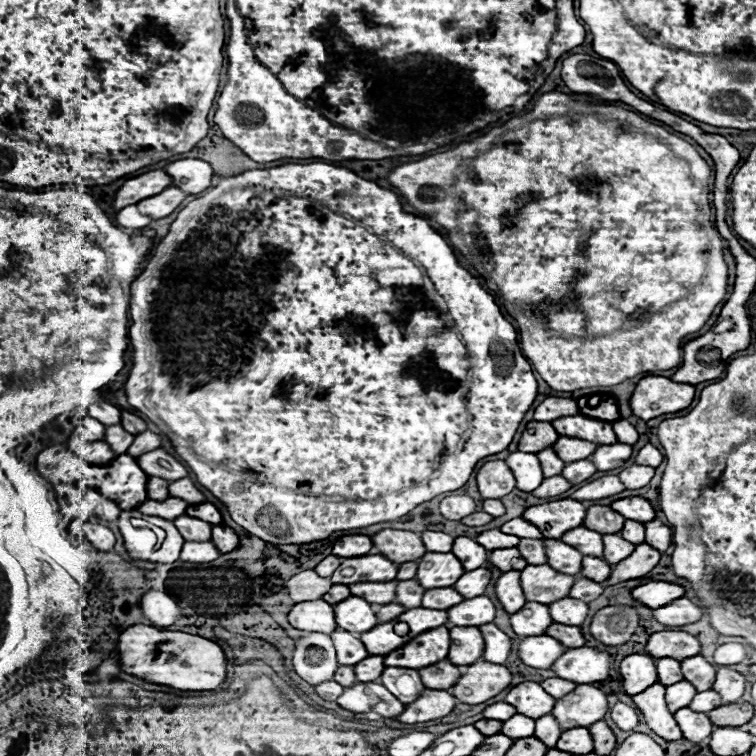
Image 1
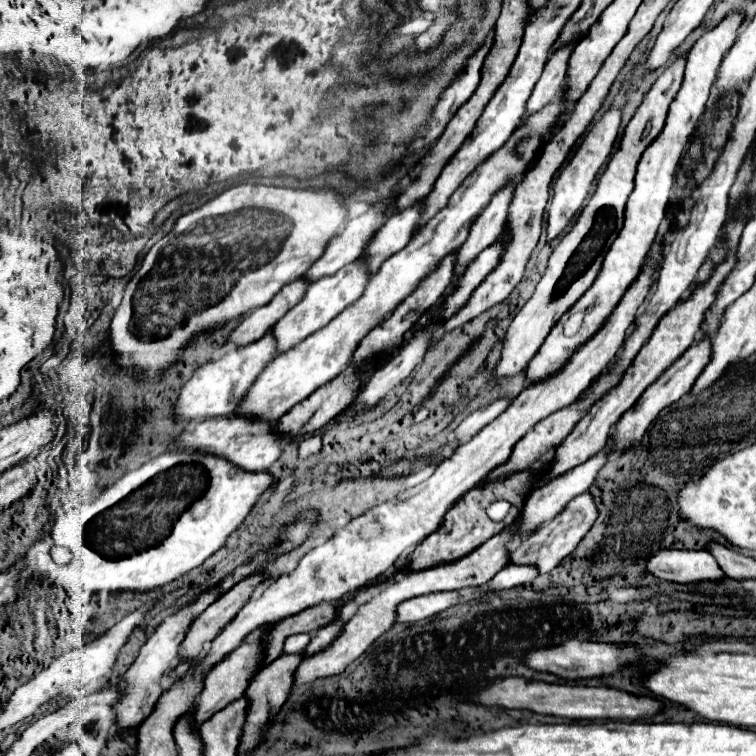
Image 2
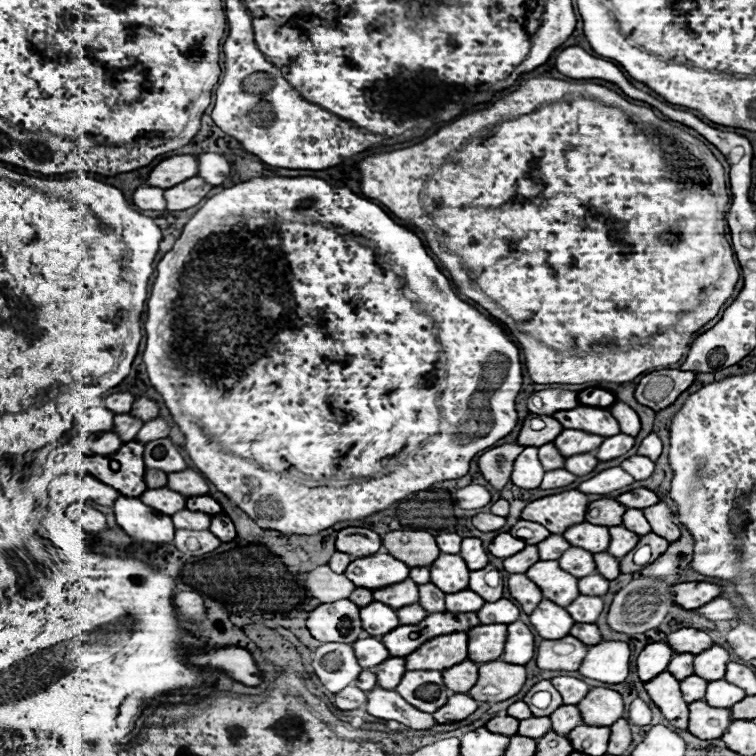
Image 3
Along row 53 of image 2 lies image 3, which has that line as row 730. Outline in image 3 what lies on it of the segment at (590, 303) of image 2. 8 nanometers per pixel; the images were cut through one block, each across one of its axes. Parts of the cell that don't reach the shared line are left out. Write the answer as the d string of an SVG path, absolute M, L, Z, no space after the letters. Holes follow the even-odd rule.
M696 700L690 704L690 724L688 730L702 738L702 740L714 740L724 734L724 728L732 724L732 712L730 708L714 708L708 706L704 700Z

